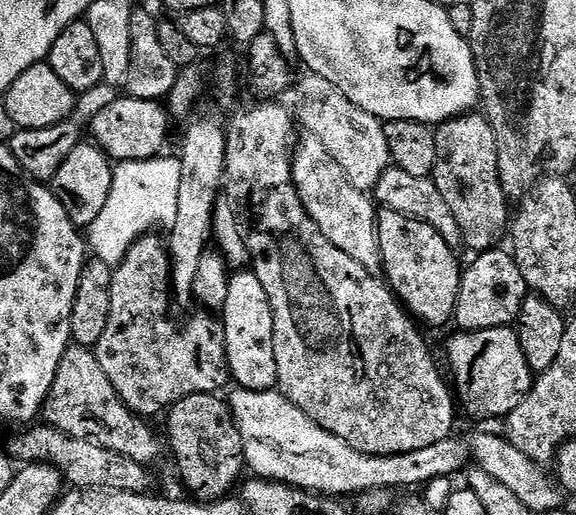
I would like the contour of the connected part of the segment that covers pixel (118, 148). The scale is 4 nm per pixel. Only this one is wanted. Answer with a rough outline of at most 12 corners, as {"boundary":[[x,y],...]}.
{"boundary":[[120,95],[89,129],[114,163],[166,152],[161,101]]}

